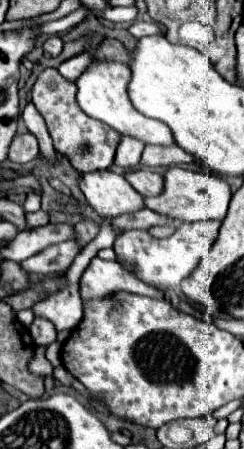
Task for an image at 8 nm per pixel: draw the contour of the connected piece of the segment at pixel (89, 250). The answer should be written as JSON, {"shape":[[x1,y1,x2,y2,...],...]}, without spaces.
{"shape":[[104,224,98,232,98,236,88,244,84,246,84,250,80,252,80,256,76,256,76,260,72,262,72,268,68,268,68,286,46,298,46,300,40,300,32,306,32,312,40,318,46,318,50,320,56,330,72,330,80,324,82,316,84,316,84,308,82,308,82,300,80,300,80,294,78,294,78,278,80,274,86,270,88,262,96,256,96,252,100,248,113,247,114,240,120,236,122,232,116,232,112,230,112,226]]}

